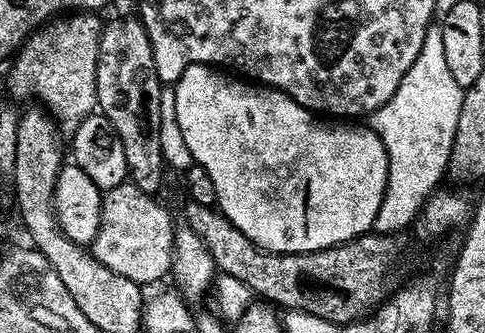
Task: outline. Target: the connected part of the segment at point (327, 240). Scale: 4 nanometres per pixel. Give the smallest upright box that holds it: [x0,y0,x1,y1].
[175,66,389,254]

